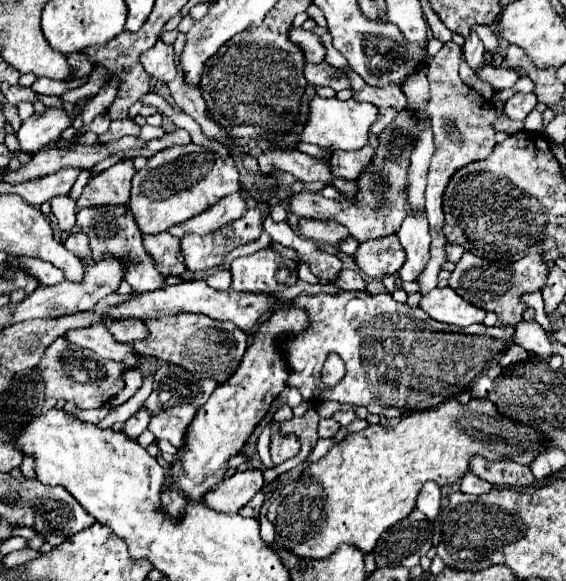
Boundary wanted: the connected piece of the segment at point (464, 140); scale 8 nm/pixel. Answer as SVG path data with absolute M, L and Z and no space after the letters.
M447 41L439 53L433 57L427 69L429 77L429 105L425 111L431 117L433 125L433 139L435 139L435 153L433 161L429 165L429 177L427 177L427 189L425 189L425 209L427 209L427 221L429 221L429 235L431 235L431 259L417 279L421 293L427 293L437 287L437 273L441 271L441 265L445 259L445 235L443 235L443 191L449 183L449 177L457 173L457 169L473 163L483 161L491 155L495 147L495 109L469 85L465 84L457 75L457 69L461 65L461 47L453 41Z

